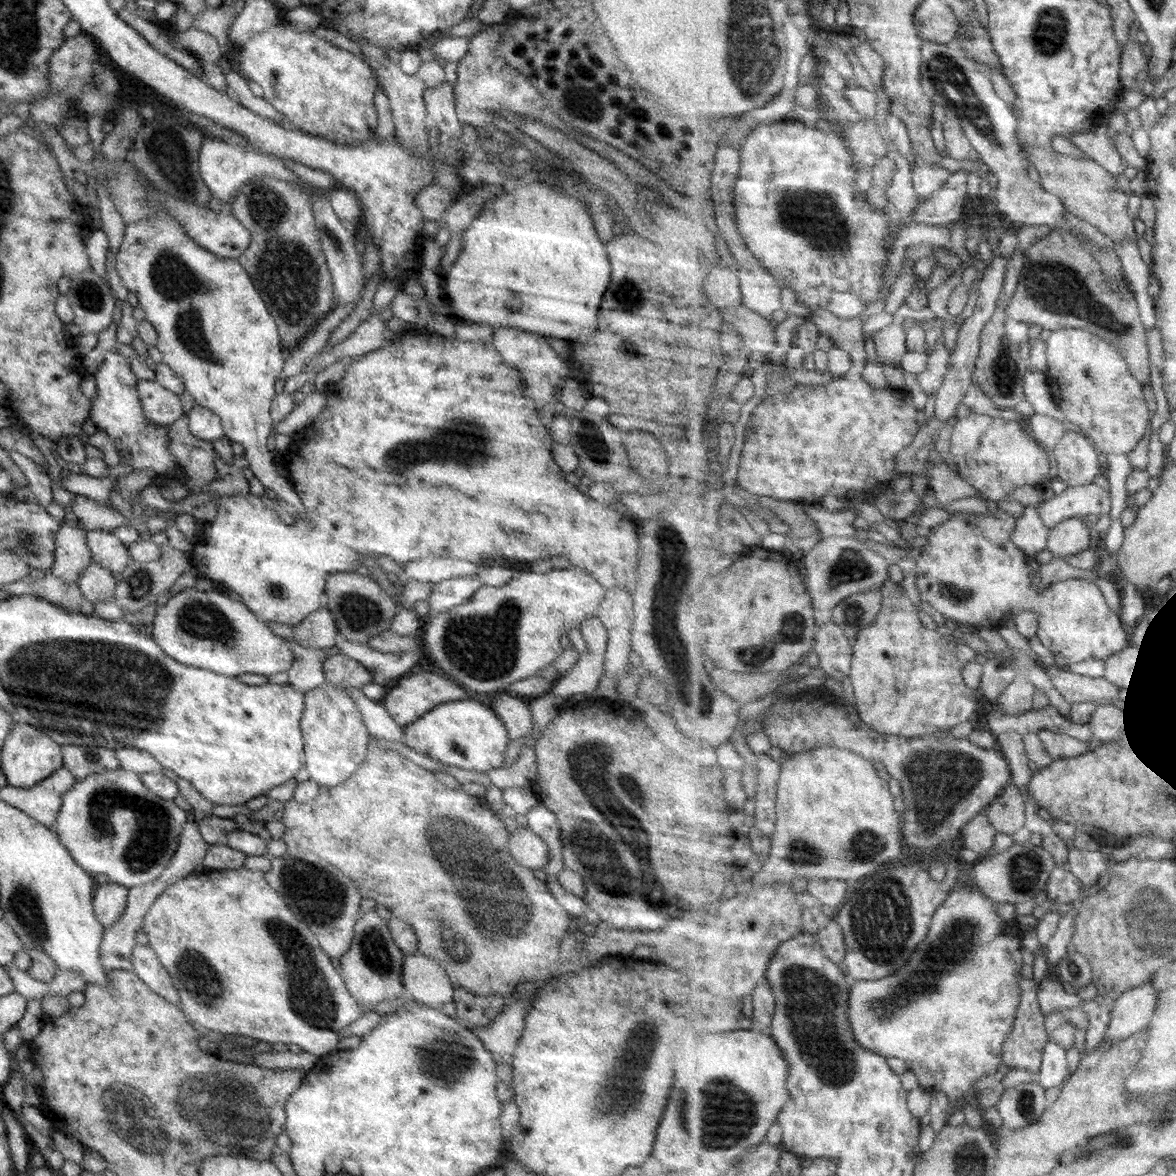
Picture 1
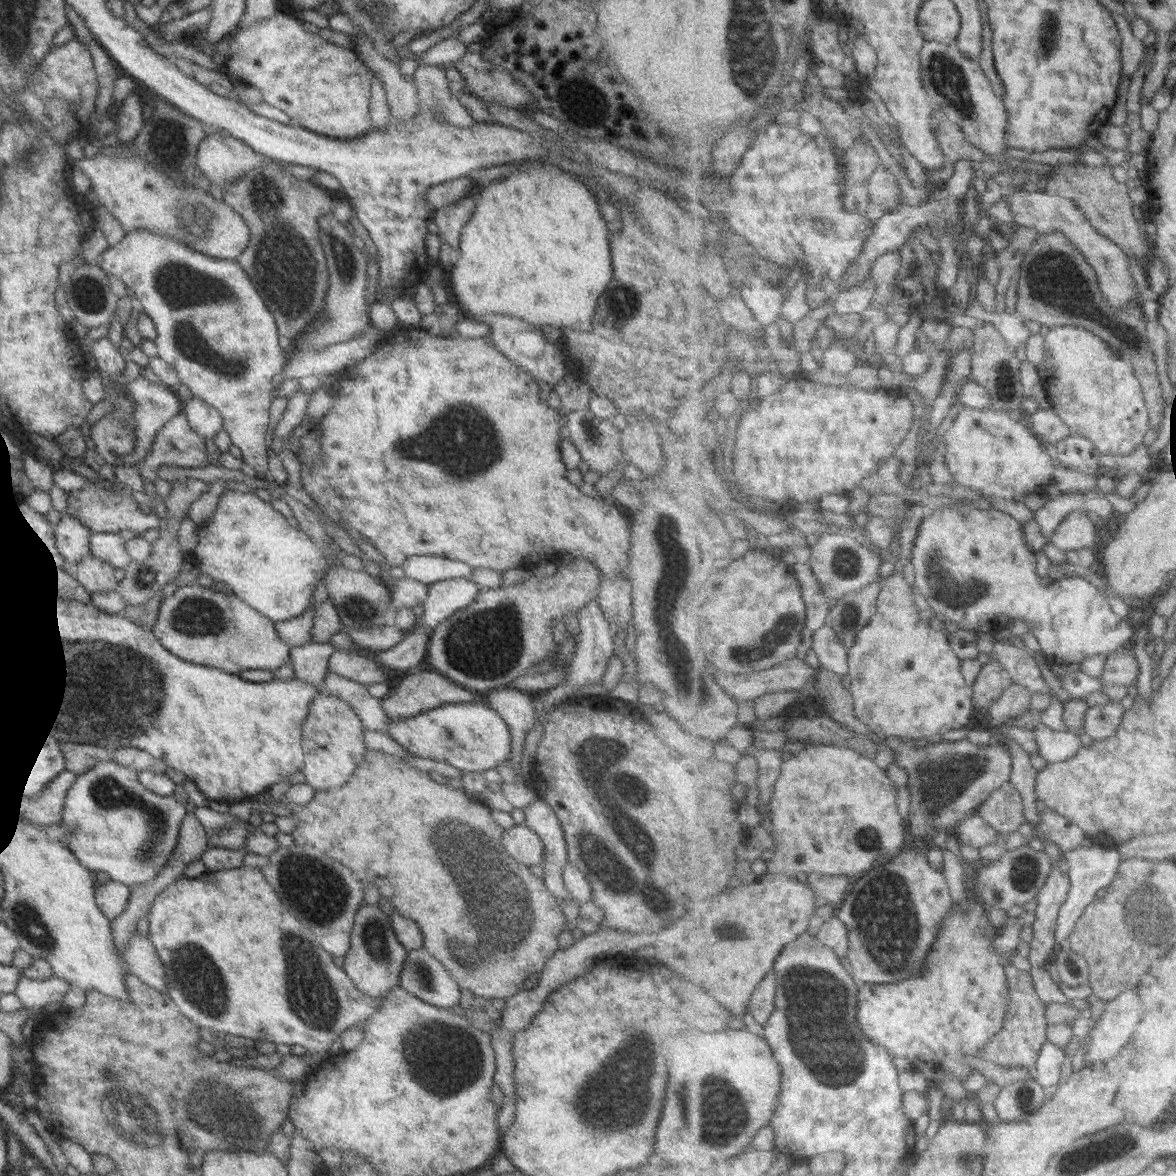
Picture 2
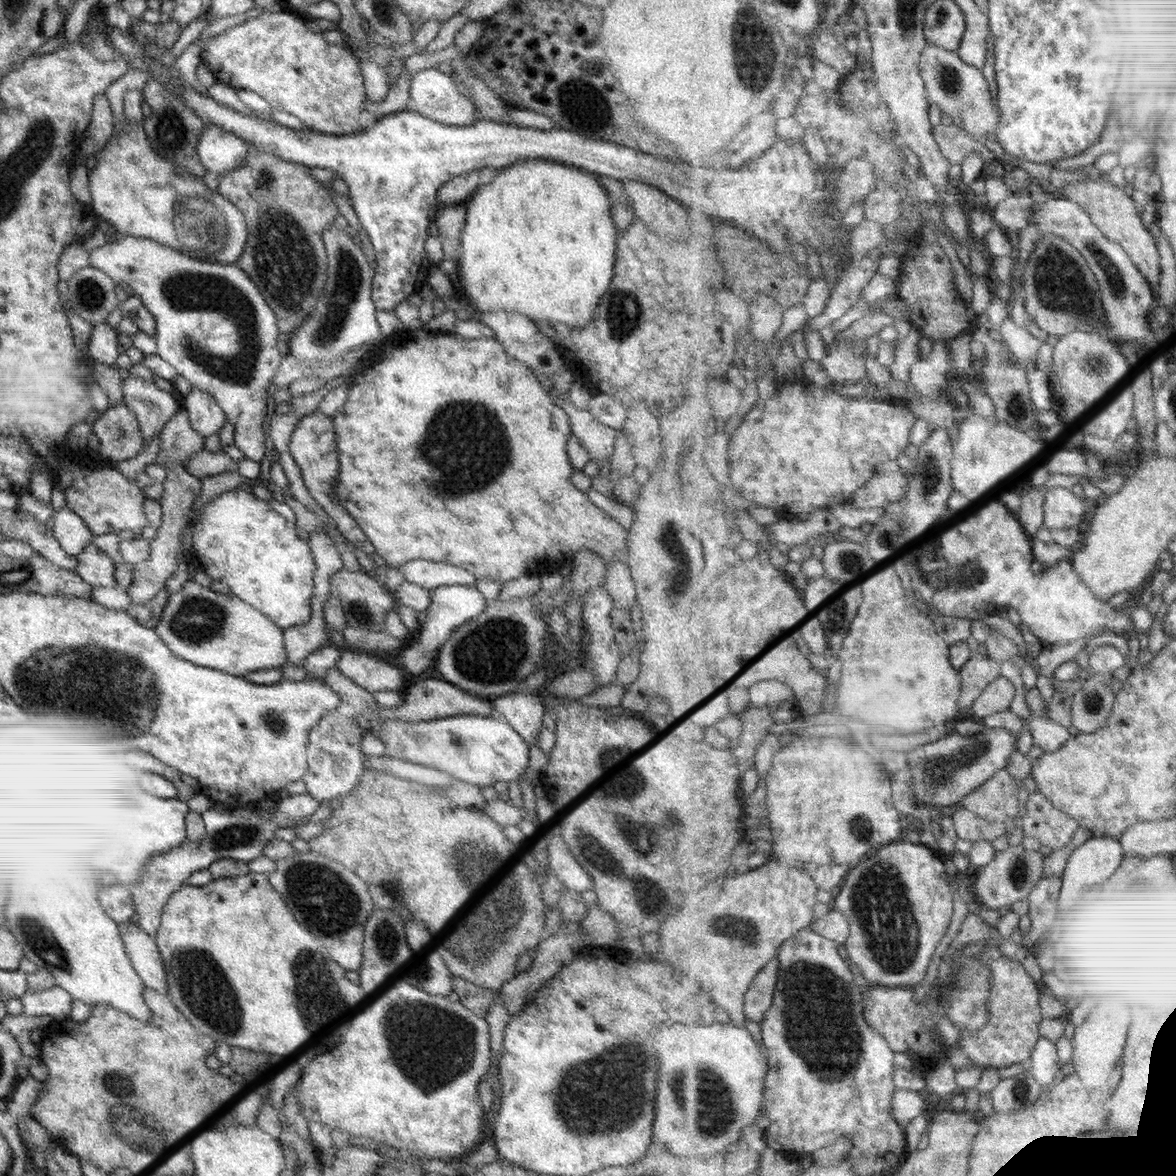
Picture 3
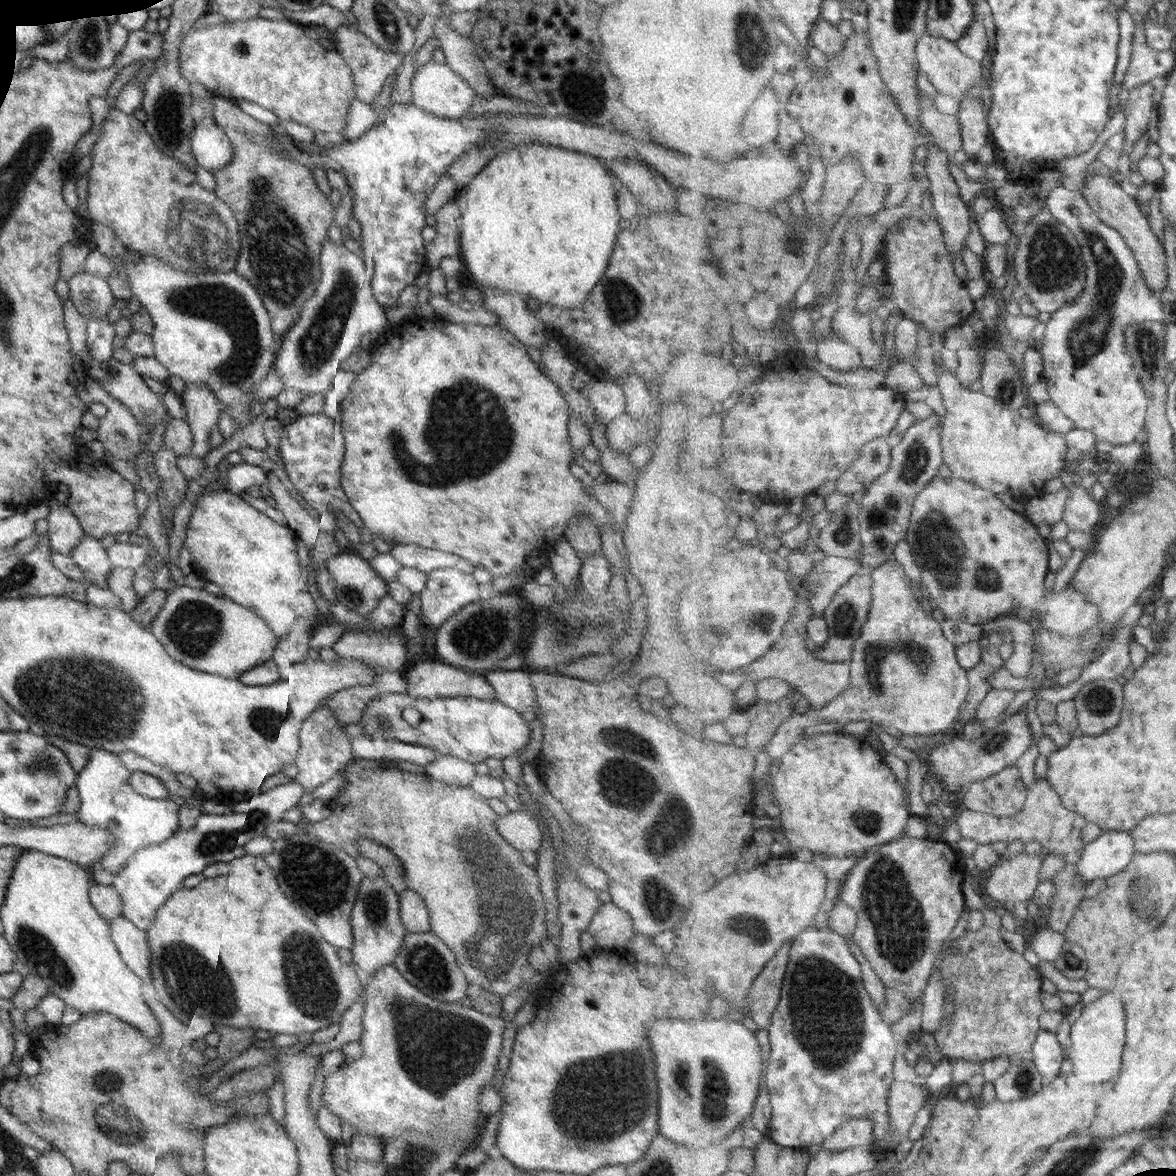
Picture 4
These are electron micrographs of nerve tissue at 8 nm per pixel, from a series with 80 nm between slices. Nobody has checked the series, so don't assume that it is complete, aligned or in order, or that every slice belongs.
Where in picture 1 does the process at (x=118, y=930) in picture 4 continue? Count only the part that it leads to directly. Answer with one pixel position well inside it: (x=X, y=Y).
(x=145, y=964)

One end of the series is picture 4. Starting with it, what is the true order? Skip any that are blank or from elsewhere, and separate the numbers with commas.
4, 3, 2, 1

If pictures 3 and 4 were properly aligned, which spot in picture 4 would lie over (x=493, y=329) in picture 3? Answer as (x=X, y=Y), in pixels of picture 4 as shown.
(x=493, y=318)

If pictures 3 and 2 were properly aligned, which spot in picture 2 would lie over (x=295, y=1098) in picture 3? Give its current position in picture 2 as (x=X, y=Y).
(x=306, y=1112)

